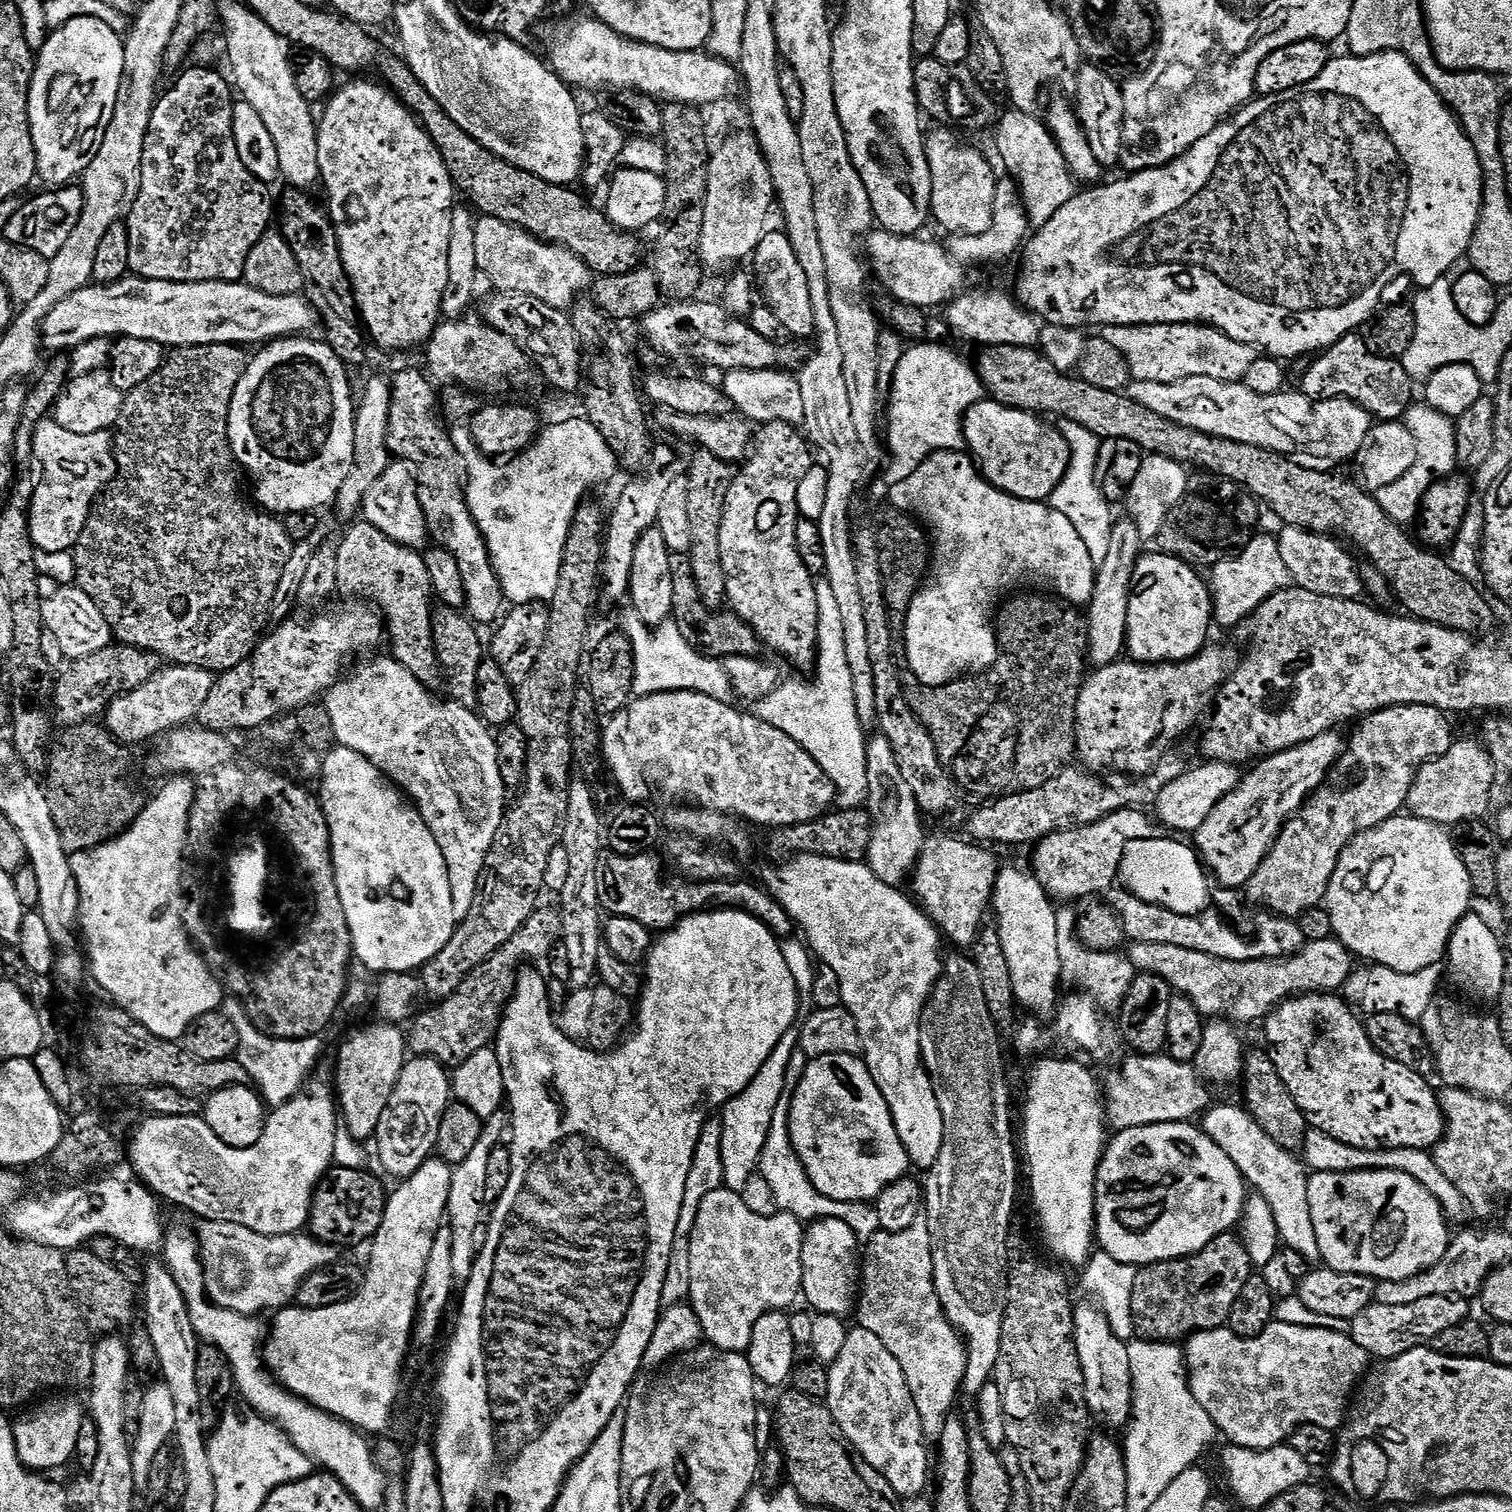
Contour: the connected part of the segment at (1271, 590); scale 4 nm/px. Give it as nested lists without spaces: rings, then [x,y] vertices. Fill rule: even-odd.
[[[1257,533],[1238,555],[1211,567],[1210,591],[1213,595],[1213,621],[1219,628],[1237,629],[1270,595],[1295,587],[1293,574],[1282,561],[1279,539]]]

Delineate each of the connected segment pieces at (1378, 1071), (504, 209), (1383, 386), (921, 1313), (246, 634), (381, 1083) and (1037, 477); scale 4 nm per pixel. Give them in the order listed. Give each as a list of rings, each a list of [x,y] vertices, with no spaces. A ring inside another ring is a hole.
[[[1305,992],[1299,996],[1293,996],[1291,1000],[1284,1001],[1280,1007],[1272,1011],[1271,1016],[1267,1017],[1267,1024],[1268,1044],[1272,1047],[1272,1052],[1270,1051],[1272,1065],[1276,1067],[1276,1072],[1282,1078],[1284,1085],[1288,1087],[1288,1093],[1295,1098],[1297,1108],[1304,1113],[1305,1117],[1315,1127],[1321,1128],[1326,1134],[1330,1134],[1334,1138],[1338,1138],[1340,1142],[1346,1142],[1350,1146],[1358,1146],[1359,1148],[1383,1146],[1386,1148],[1422,1148],[1432,1150],[1443,1140],[1446,1131],[1446,1119],[1444,1111],[1440,1109],[1437,1089],[1435,1087],[1432,1089],[1425,1077],[1419,1076],[1418,1073],[1406,1066],[1402,1066],[1402,1062],[1393,1060],[1391,1056],[1381,1051],[1374,1043],[1372,1037],[1369,1036],[1365,1021],[1360,1021],[1352,1013],[1351,1006],[1340,997],[1340,994]]]
[[[407,63],[390,65],[388,76],[392,79],[391,87],[409,105],[418,109],[423,123],[434,143],[440,147],[444,159],[459,175],[461,172],[468,179],[468,184],[478,199],[485,200],[497,208],[497,212],[494,212],[495,219],[503,220],[506,224],[515,224],[517,228],[524,229],[539,240],[547,240],[550,244],[559,244],[571,249],[576,256],[584,260],[593,273],[601,277],[626,274],[641,267],[639,235],[617,228],[607,211],[600,209],[599,212],[594,205],[587,204],[575,192],[577,190],[575,187],[546,182],[510,162],[496,159],[477,140],[467,136],[429,99]]]
[[[1359,335],[1343,336],[1337,344],[1321,351],[1316,360],[1308,368],[1304,376],[1302,391],[1313,398],[1343,398],[1353,400],[1371,412],[1380,422],[1396,422],[1412,404],[1412,387],[1414,381],[1410,373],[1404,369],[1403,363],[1377,354],[1368,346],[1367,339]]]
[[[924,1230],[890,1232],[881,1235],[870,1248],[872,1249],[872,1277],[869,1280],[867,1277],[858,1297],[858,1316],[860,1312],[860,1324],[872,1335],[869,1337],[885,1344],[902,1366],[925,1429],[940,1430],[950,1419],[948,1411],[955,1406],[956,1395],[961,1395],[968,1350],[961,1343],[960,1333],[944,1313],[944,1306],[936,1293],[931,1248],[931,1239]]]
[[[203,344],[202,346],[173,351],[165,359],[160,372],[154,374],[154,378],[142,382],[142,386],[138,386],[131,392],[131,410],[140,412],[174,412],[176,418],[182,418],[182,424],[184,424],[182,432],[186,434],[184,442],[188,442],[188,444],[182,446],[182,448],[186,448],[186,450],[182,450],[184,452],[182,454],[184,456],[182,464],[188,462],[186,464],[186,480],[190,484],[190,486],[182,486],[184,488],[182,498],[186,498],[186,500],[178,502],[176,508],[166,508],[164,504],[148,504],[148,508],[144,508],[144,506],[140,508],[140,502],[138,502],[138,504],[134,504],[134,512],[136,514],[120,514],[120,512],[124,512],[126,502],[122,502],[118,494],[114,494],[114,496],[110,494],[110,498],[102,498],[102,503],[98,508],[98,515],[90,528],[90,536],[92,532],[92,548],[96,551],[96,557],[92,560],[92,568],[96,571],[96,584],[87,585],[86,591],[99,604],[104,612],[104,617],[112,623],[115,639],[119,643],[130,644],[133,648],[139,648],[141,652],[153,652],[160,657],[161,661],[171,662],[176,666],[207,668],[213,674],[224,673],[229,668],[235,668],[242,661],[250,660],[262,637],[269,631],[268,622],[270,623],[273,619],[272,604],[275,602],[275,592],[278,590],[278,584],[282,580],[282,572],[286,567],[286,562],[290,559],[294,545],[294,537],[292,538],[291,534],[284,529],[284,524],[280,521],[283,519],[271,511],[261,510],[251,499],[248,501],[244,497],[243,490],[240,489],[240,468],[236,465],[236,456],[232,453],[231,442],[228,441],[228,415],[232,412],[232,399],[236,396],[236,387],[238,389],[241,387],[244,374],[248,371],[250,356],[249,353],[246,354],[244,352],[247,351],[239,344]],[[188,412],[194,412],[194,420],[188,418]],[[166,510],[174,512],[174,514],[168,514],[168,516],[164,514],[162,516],[162,512],[166,512]]]
[[[379,1022],[356,1032],[340,1048],[340,1065],[336,1068],[336,1092],[338,1108],[342,1113],[342,1124],[348,1127],[348,1132],[356,1140],[369,1140],[375,1137],[378,1122],[387,1109],[391,1095],[394,1094],[396,1083],[402,1074],[404,1064],[409,1063],[410,1049],[405,1033],[399,1032],[397,1025],[392,1022]]]
[[[992,398],[968,409],[964,422],[966,448],[974,457],[984,479],[1003,492],[1023,500],[1047,501],[1067,472],[1071,451],[1058,429],[1044,420],[1047,419],[1041,418],[1035,412],[1021,410],[1011,404],[1002,404]]]

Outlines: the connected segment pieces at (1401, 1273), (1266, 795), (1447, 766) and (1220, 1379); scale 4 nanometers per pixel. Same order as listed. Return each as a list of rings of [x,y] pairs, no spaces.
[[[1398,1170],[1312,1172],[1308,1180],[1310,1214],[1320,1247],[1320,1260],[1334,1272],[1371,1276],[1373,1280],[1409,1280],[1429,1272],[1448,1252],[1449,1217],[1429,1188]]]
[[[1335,731],[1324,732],[1318,738],[1307,740],[1306,742],[1265,757],[1262,761],[1255,763],[1249,773],[1246,772],[1240,781],[1238,788],[1214,806],[1202,826],[1194,833],[1194,844],[1201,854],[1205,867],[1214,873],[1217,885],[1229,890],[1238,890],[1246,882],[1251,883],[1257,870],[1264,863],[1265,858],[1272,852],[1277,838],[1280,836],[1285,822],[1299,813],[1305,803],[1305,798],[1309,797],[1326,783],[1328,773],[1335,765],[1342,753],[1342,740],[1336,737]]]
[[[1460,738],[1445,756],[1421,765],[1416,772],[1416,781],[1410,786],[1406,808],[1420,820],[1429,820],[1441,826],[1463,825],[1484,818],[1488,811],[1493,811],[1492,795],[1496,792],[1496,783],[1495,764],[1483,743],[1476,738]]]
[[[1273,1322],[1268,1325],[1266,1332],[1260,1333],[1258,1336],[1241,1336],[1239,1332],[1231,1327],[1211,1328],[1209,1332],[1194,1332],[1187,1337],[1186,1343],[1186,1368],[1190,1373],[1190,1380],[1193,1385],[1198,1386],[1199,1395],[1202,1397],[1202,1403],[1207,1408],[1216,1427],[1221,1433],[1224,1432],[1229,1436],[1231,1443],[1238,1448],[1253,1448],[1254,1450],[1266,1450],[1267,1448],[1279,1448],[1292,1436],[1297,1428],[1303,1427],[1304,1424],[1313,1424],[1314,1426],[1322,1426],[1331,1430],[1338,1429],[1340,1423],[1344,1420],[1344,1415],[1348,1412],[1348,1403],[1352,1400],[1352,1395],[1356,1392],[1356,1387],[1360,1384],[1360,1379],[1368,1372],[1368,1363],[1370,1357],[1368,1351],[1362,1346],[1358,1346],[1358,1342],[1354,1342],[1354,1338],[1349,1333],[1338,1333],[1332,1329],[1323,1326],[1311,1328],[1310,1326],[1288,1325]]]

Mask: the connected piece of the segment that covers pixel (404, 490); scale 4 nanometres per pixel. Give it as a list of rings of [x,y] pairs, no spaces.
[[[395,459],[385,465],[383,474],[377,480],[371,490],[365,496],[362,505],[363,519],[376,529],[382,530],[392,541],[405,545],[412,551],[423,551],[430,542],[427,530],[427,520],[423,512],[423,506],[419,499],[422,491],[420,485],[420,466],[410,460]]]

